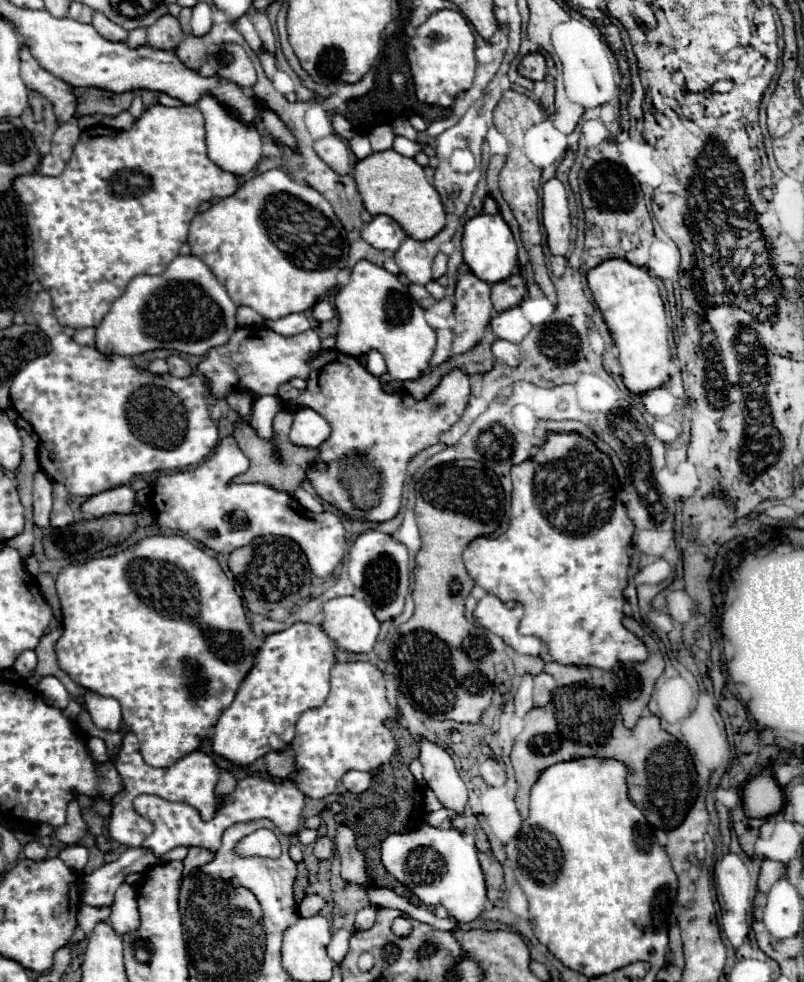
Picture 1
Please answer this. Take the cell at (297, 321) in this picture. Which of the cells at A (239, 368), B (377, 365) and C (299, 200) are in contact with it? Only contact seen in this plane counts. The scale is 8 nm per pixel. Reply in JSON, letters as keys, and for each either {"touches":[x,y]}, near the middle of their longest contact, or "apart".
{"A":{"touches":[284,335]},"B":"apart","C":{"touches":[286,315]}}

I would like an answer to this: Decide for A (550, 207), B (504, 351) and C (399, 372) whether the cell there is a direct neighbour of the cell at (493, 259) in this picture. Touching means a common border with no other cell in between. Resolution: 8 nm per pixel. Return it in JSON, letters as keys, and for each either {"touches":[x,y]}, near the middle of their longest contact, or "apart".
{"A":"apart","B":"apart","C":"apart"}

